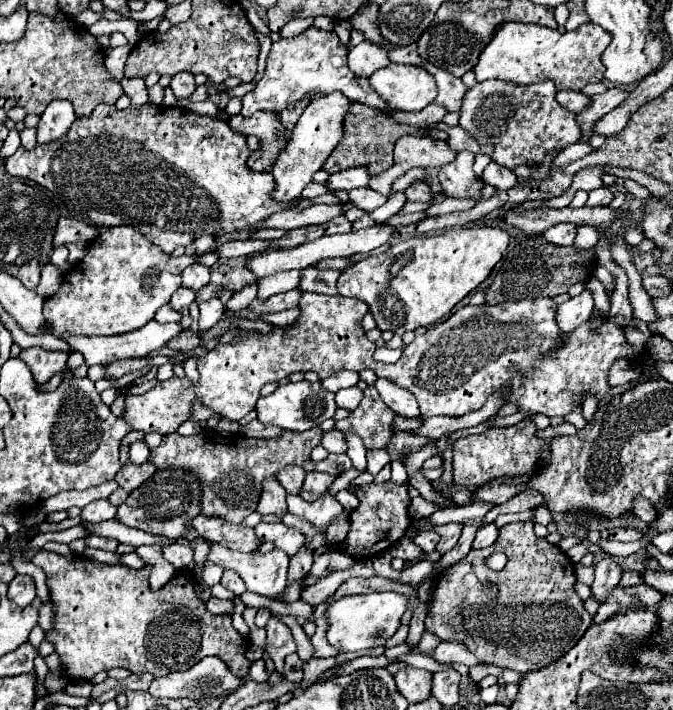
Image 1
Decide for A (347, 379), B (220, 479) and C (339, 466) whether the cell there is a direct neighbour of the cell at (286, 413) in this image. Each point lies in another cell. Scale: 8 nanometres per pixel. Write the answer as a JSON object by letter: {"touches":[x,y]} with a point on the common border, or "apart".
{"A":{"touches":[325,388]},"B":{"touches":[300,431]},"C":"apart"}

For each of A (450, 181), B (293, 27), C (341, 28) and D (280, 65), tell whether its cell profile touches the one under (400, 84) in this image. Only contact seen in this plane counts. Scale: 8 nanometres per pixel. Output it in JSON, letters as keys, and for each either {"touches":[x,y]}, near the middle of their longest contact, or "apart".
{"A":"apart","B":"apart","C":"apart","D":{"touches":[380,95]}}

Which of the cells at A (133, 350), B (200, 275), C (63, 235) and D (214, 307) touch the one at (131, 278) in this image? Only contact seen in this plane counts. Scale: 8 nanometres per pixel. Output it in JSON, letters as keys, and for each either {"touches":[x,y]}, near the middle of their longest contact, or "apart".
{"A":{"touches":[105,335]},"B":{"touches":[184,269]},"C":{"touches":[94,237]},"D":"apart"}

